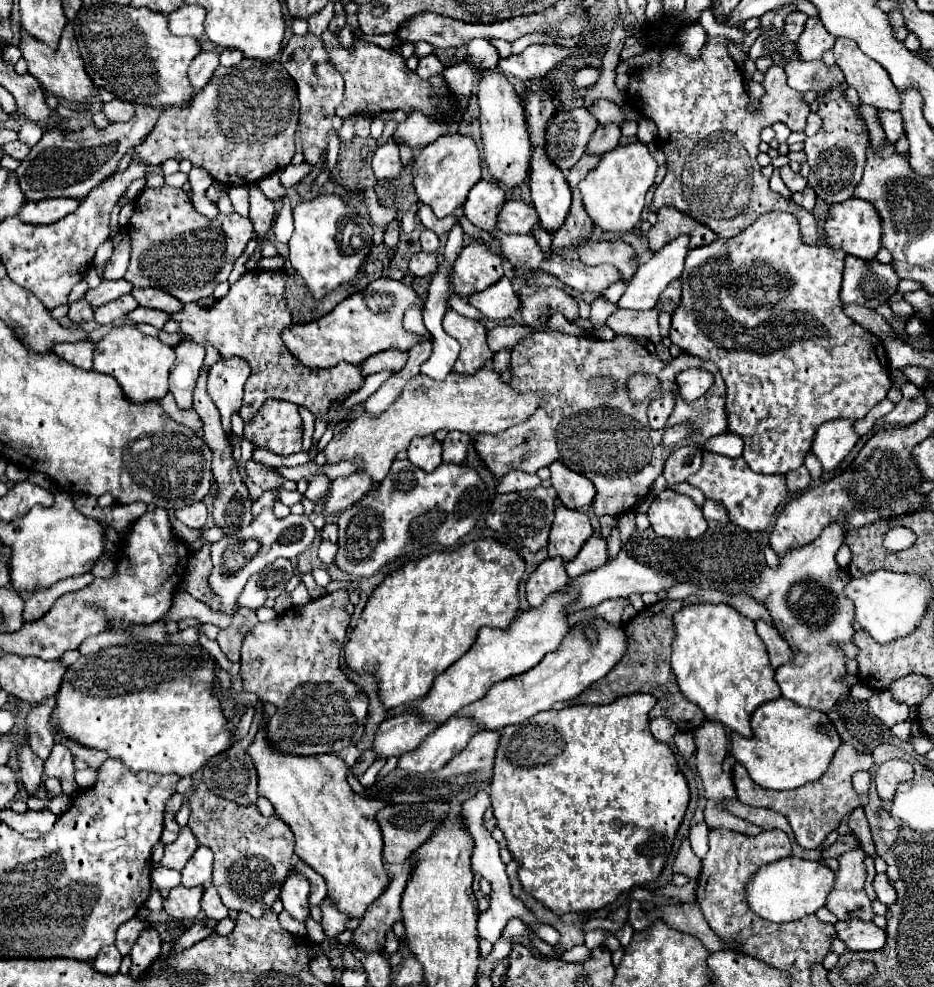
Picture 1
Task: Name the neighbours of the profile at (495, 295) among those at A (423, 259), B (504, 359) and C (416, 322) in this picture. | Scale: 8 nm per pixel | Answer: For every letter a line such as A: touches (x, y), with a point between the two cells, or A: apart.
A: apart
B: apart
C: apart

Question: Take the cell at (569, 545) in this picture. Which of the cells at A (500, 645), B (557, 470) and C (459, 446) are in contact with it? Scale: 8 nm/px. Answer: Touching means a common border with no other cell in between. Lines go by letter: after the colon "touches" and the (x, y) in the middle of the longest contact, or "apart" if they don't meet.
A: apart
B: touches (569, 507)
C: apart

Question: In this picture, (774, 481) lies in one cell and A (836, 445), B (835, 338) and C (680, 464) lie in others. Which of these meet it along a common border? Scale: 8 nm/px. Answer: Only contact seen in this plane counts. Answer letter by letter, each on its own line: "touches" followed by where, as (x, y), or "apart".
A: apart
B: touches (757, 471)
C: touches (700, 466)

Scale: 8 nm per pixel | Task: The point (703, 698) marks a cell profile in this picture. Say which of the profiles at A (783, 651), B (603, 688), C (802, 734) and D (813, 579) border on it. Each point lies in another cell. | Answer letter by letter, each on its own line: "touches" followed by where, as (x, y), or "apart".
A: touches (765, 647)
B: touches (674, 672)
C: touches (750, 720)
D: touches (777, 684)

